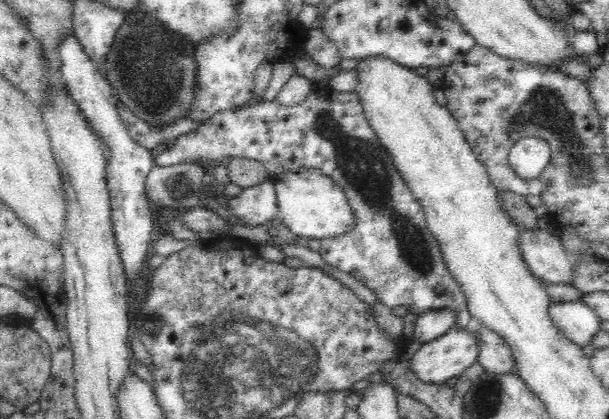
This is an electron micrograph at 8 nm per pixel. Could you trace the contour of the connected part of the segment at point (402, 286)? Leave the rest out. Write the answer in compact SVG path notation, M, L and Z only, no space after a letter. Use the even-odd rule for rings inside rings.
M325 86L313 88L300 103L294 105L281 105L277 99L257 99L236 109L221 111L202 121L196 129L177 136L169 149L153 158L153 163L159 166L197 162L206 165L225 163L229 157L245 157L263 163L270 180L305 167L321 170L324 176L329 176L343 189L355 217L354 225L347 233L320 240L319 254L323 260L351 274L375 294L377 301L389 308L406 306L410 313L416 315L448 308L454 312L455 327L467 330L475 324L468 311L466 296L449 272L438 240L426 224L420 202L403 181L391 155L365 118L362 104L354 92L337 92L331 86Z

